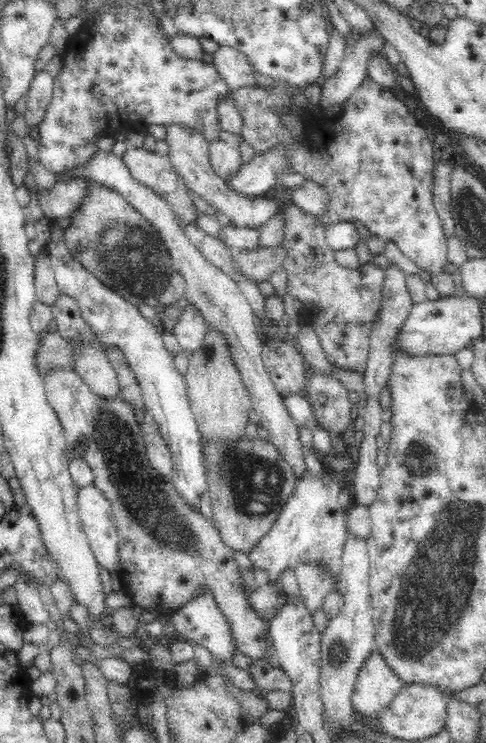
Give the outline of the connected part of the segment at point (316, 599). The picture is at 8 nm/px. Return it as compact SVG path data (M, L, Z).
M300 565L295 570L300 588L298 598L300 598L300 602L304 603L310 616L314 616L321 609L324 599L331 591L330 583L324 577L325 571L324 566L320 566L320 571L318 571L308 565Z

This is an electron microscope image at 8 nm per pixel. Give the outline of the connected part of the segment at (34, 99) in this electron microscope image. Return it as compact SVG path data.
M46 70L37 72L27 91L26 110L23 114L26 130L37 127L43 120L53 97L54 77Z

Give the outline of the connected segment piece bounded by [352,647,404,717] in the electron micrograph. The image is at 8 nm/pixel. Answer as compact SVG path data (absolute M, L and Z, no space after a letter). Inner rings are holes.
M373 647L357 675L352 695L354 710L372 717L374 711L388 706L403 684L381 651Z

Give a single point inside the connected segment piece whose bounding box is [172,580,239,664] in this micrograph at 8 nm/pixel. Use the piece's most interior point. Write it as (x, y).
(200, 619)

